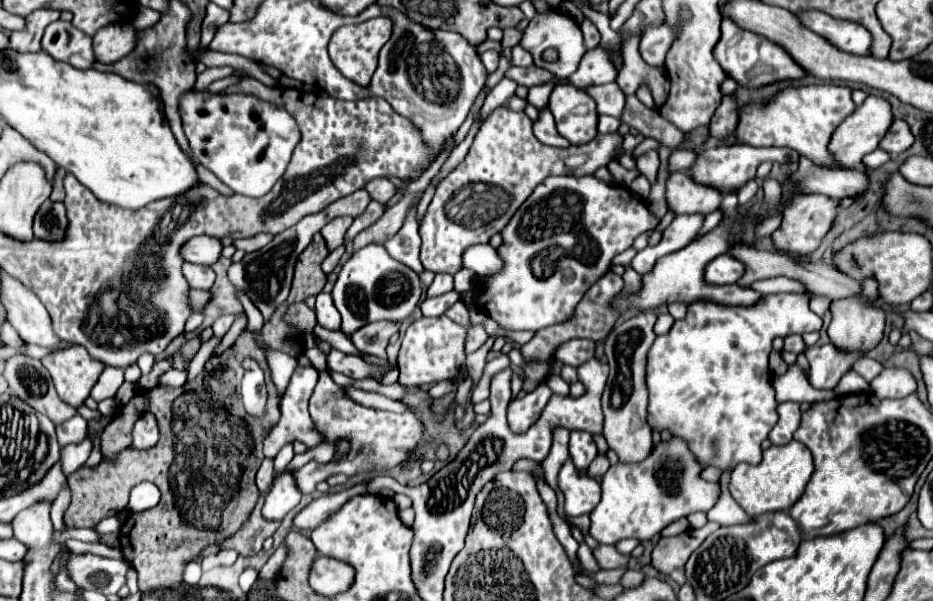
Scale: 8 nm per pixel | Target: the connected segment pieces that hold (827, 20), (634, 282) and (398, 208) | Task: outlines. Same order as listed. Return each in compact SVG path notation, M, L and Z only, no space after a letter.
M818 9L798 11L796 17L800 19L800 23L804 27L808 27L810 31L814 31L820 37L828 39L838 49L842 49L846 53L868 55L872 37L870 37L870 33L862 25L856 25L852 21L834 19L832 15L828 15L824 11L818 11Z
M626 267L622 279L624 279L624 287L628 291L638 291L640 289L640 275L632 267Z
M422 193L406 195L394 207L388 207L386 213L374 225L370 225L368 229L364 229L362 233L356 235L356 239L354 239L354 251L360 251L362 247L366 247L370 243L386 243L388 239L392 239L400 231L408 207L412 205L414 199L420 199L420 197L422 197Z

